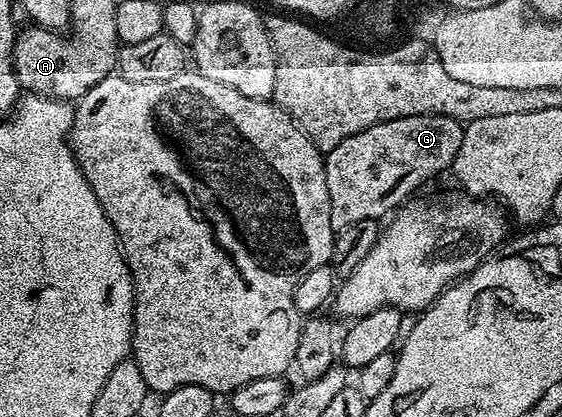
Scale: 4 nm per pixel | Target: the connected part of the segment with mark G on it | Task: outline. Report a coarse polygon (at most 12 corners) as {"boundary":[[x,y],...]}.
{"boundary":[[429,114],[345,138],[326,162],[335,231],[449,171],[463,123]]}

